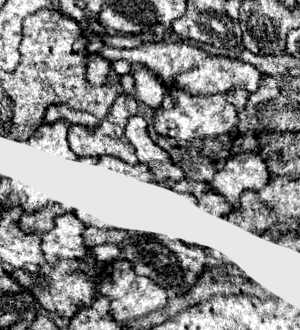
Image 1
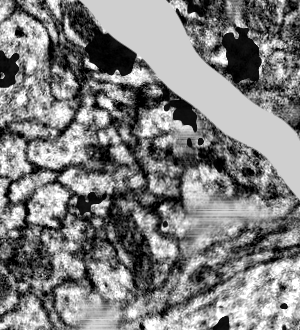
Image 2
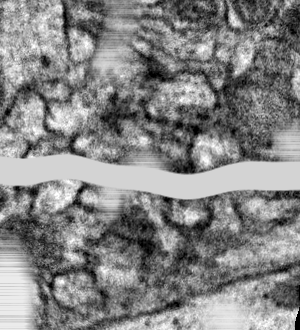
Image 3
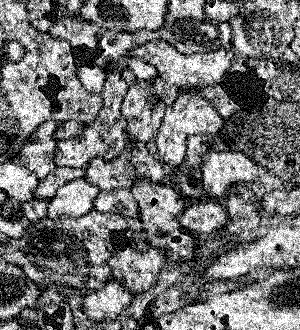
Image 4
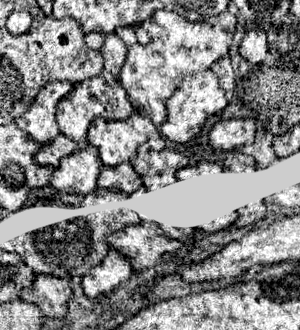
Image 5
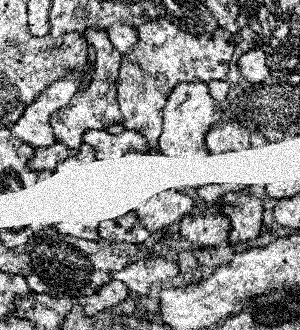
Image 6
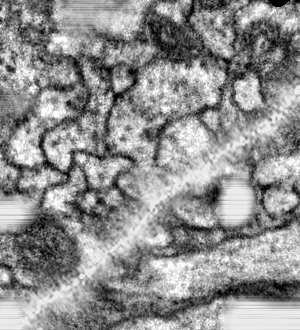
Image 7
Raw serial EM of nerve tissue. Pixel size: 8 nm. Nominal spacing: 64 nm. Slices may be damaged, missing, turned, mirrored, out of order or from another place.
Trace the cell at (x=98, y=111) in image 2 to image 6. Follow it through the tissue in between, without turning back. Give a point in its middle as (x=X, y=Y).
(x=99, y=110)

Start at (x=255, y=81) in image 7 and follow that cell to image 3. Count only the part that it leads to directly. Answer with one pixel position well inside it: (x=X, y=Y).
(x=242, y=63)

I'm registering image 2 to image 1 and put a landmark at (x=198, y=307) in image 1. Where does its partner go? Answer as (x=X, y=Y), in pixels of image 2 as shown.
(x=166, y=313)

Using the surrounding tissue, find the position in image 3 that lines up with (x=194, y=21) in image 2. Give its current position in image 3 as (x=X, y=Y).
(x=186, y=31)

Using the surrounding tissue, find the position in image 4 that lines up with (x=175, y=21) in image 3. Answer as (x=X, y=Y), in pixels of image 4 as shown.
(x=178, y=44)

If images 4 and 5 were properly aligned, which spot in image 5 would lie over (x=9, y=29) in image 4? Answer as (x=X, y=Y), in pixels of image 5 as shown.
(x=17, y=2)

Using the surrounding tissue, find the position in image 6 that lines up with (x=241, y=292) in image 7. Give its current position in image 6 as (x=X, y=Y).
(x=252, y=308)

